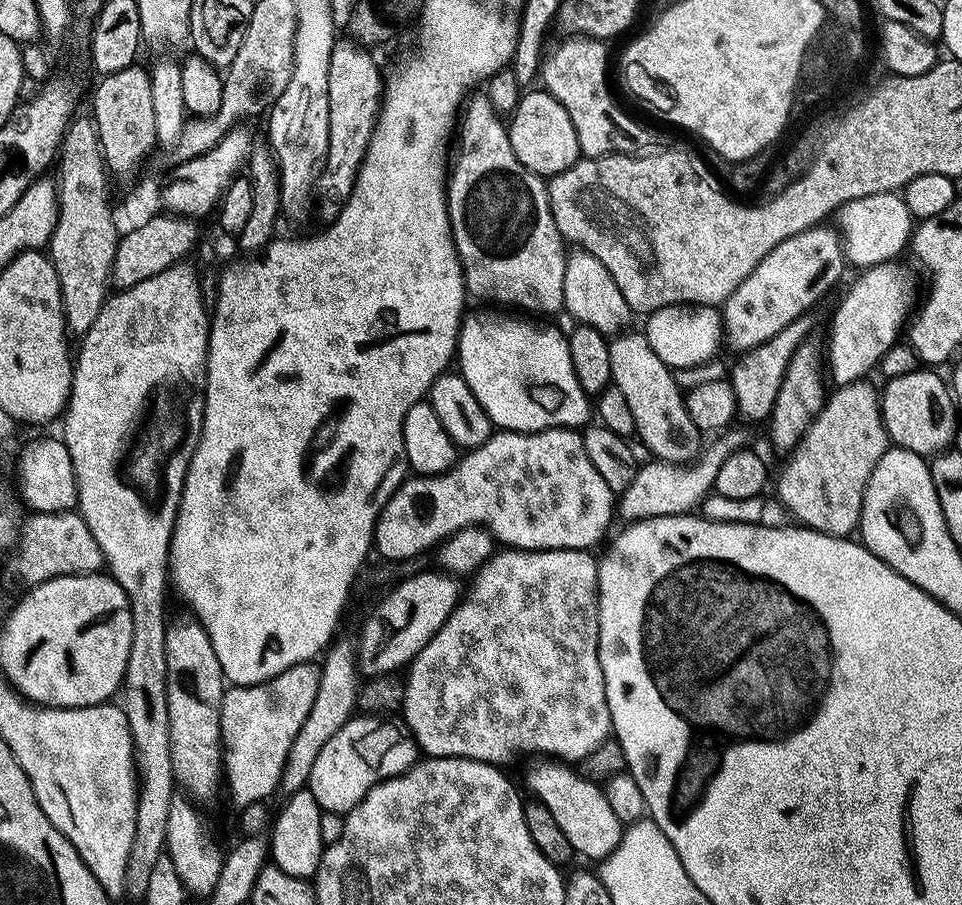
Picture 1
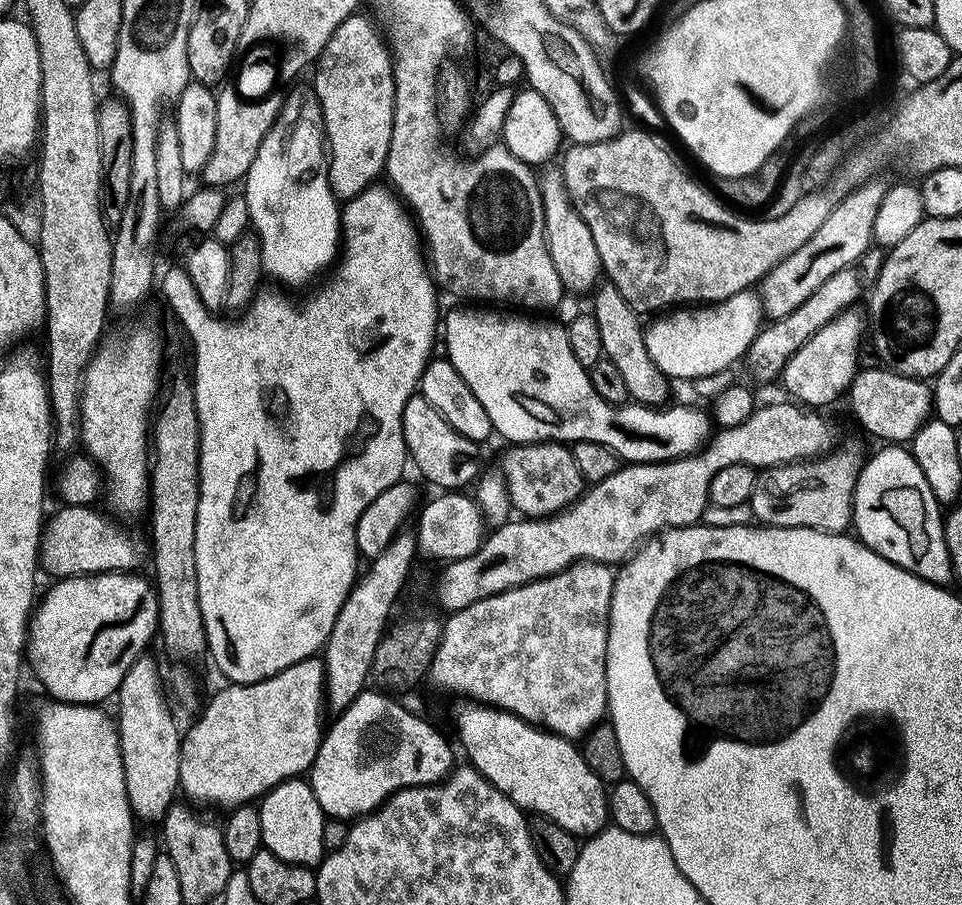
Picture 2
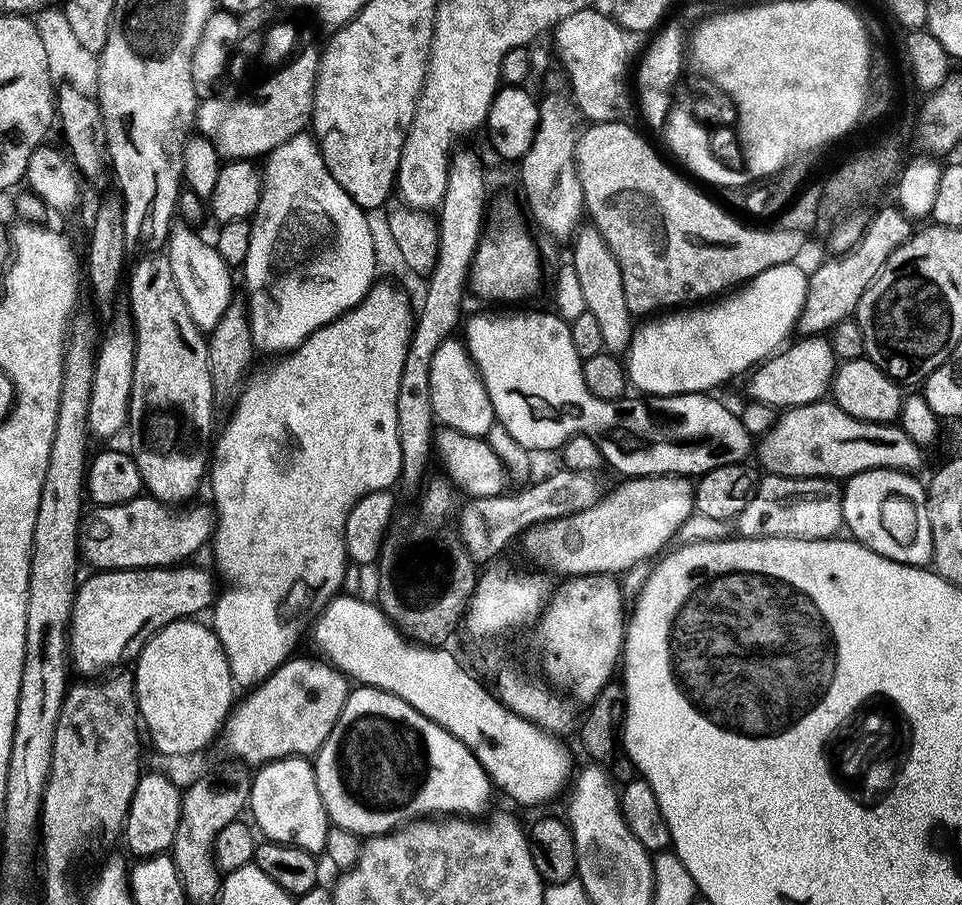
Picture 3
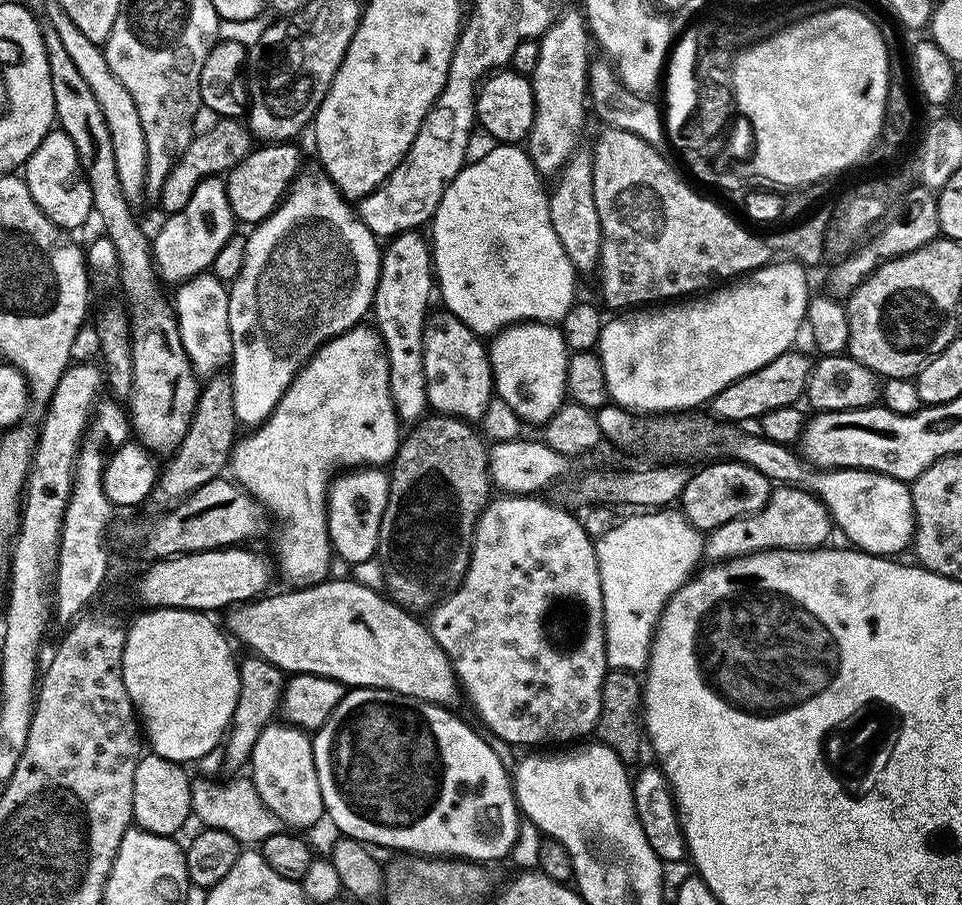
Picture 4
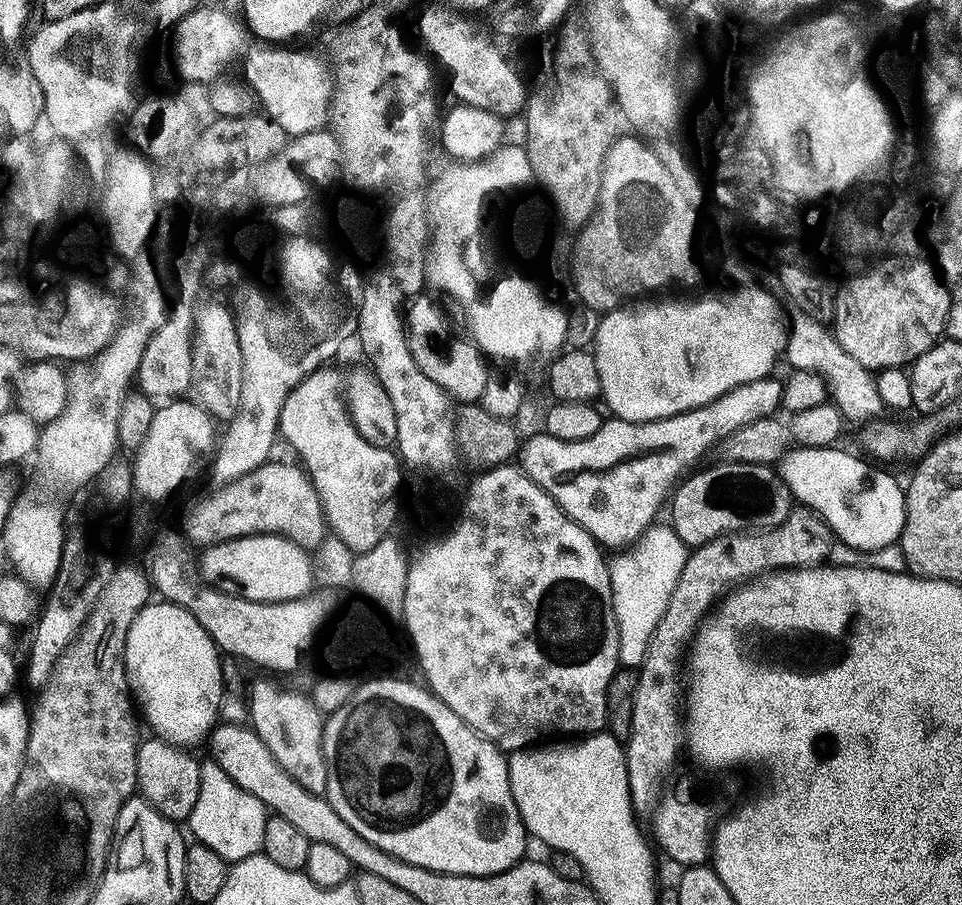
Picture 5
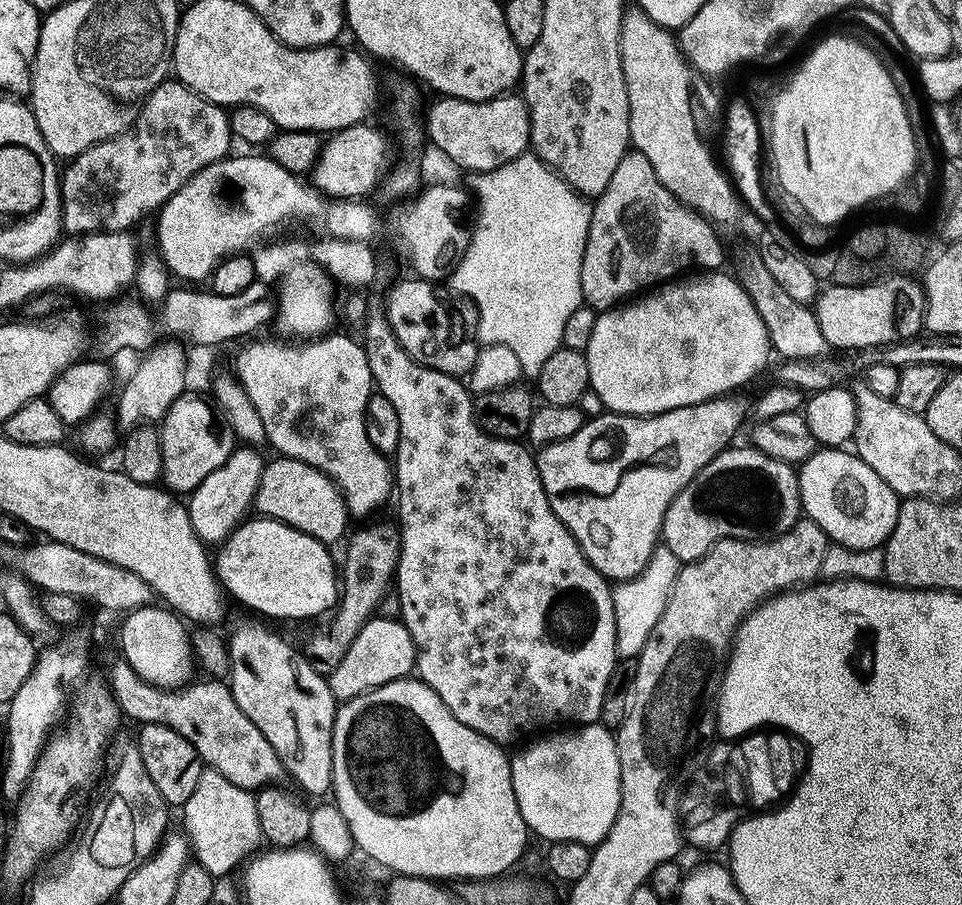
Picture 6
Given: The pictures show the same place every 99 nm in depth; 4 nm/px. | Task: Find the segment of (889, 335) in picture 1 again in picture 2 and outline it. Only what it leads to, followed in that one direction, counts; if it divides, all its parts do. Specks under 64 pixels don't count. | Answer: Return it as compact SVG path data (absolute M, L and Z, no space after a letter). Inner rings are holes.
M856 310L839 312L814 338L786 362L782 373L782 385L789 392L793 401L807 406L812 410L823 409L823 404L832 404L843 397L856 377L860 363L861 343L866 336L866 320Z

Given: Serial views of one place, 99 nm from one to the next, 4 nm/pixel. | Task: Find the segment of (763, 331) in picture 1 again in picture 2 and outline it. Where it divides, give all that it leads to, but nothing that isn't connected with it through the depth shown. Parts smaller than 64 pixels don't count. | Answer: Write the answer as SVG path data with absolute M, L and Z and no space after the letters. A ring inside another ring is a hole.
M877 173L875 177L867 180L861 187L852 191L850 195L844 196L836 204L830 217L826 218L822 226L818 228L817 233L810 238L810 242L806 242L806 246L794 250L794 254L790 254L790 258L782 258L782 262L778 262L778 266L774 266L765 274L758 285L758 295L765 317L777 320L786 314L790 314L790 310L798 310L798 306L802 306L802 302L806 302L806 298L810 298L810 294L814 294L814 290L818 290L818 286L822 286L822 282L826 282L826 278L834 278L834 274L851 269L852 263L868 247L873 247L874 219L877 218L878 208L882 204L883 198L894 183L894 178L888 174L890 173Z

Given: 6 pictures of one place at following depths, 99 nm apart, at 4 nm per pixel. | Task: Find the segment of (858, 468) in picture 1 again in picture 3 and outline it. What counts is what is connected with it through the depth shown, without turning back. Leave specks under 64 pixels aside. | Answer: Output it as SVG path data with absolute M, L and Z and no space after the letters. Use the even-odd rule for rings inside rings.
M761 475L750 502L746 502L734 520L735 531L750 538L789 536L803 540L830 540L842 526L844 493L841 485L827 476Z

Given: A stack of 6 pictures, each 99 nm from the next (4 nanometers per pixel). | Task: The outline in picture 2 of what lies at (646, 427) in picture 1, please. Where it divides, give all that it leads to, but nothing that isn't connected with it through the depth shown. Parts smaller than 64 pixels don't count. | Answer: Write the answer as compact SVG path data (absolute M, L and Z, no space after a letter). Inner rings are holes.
M607 282L601 283L595 289L592 298L590 311L598 322L598 335L602 337L604 359L614 362L614 366L622 374L629 397L637 404L663 405L669 399L667 396L670 380L662 370L658 370L658 366L654 366L654 360L650 358L650 350L646 350L645 325L640 324L641 317L636 309L631 308L626 298L622 298L622 294L618 294L614 285Z

